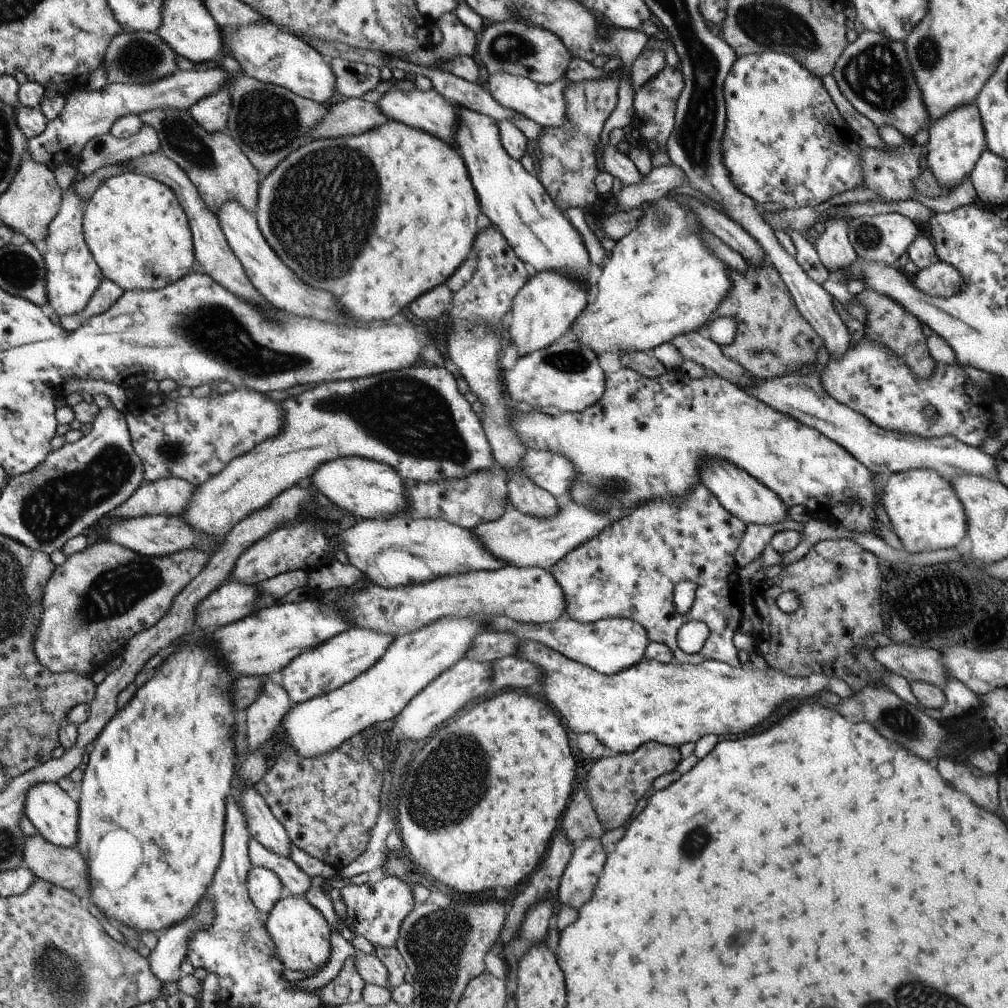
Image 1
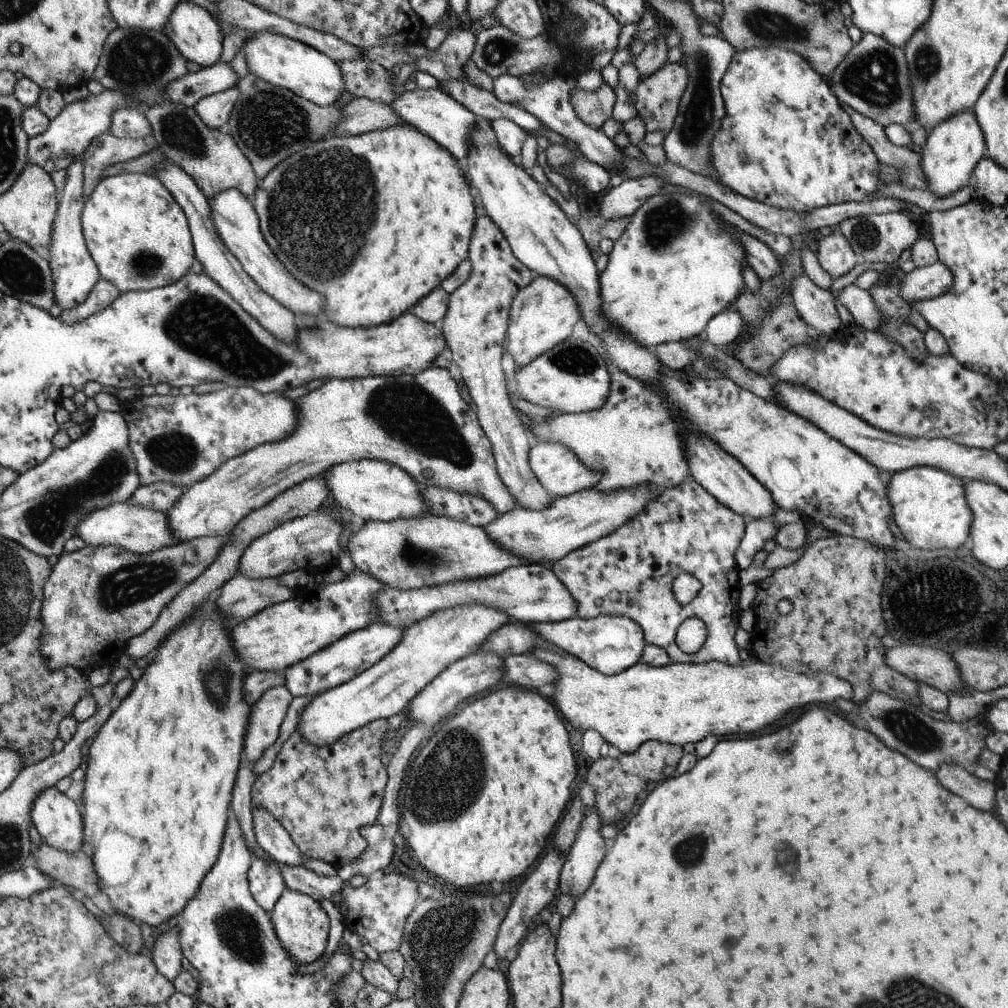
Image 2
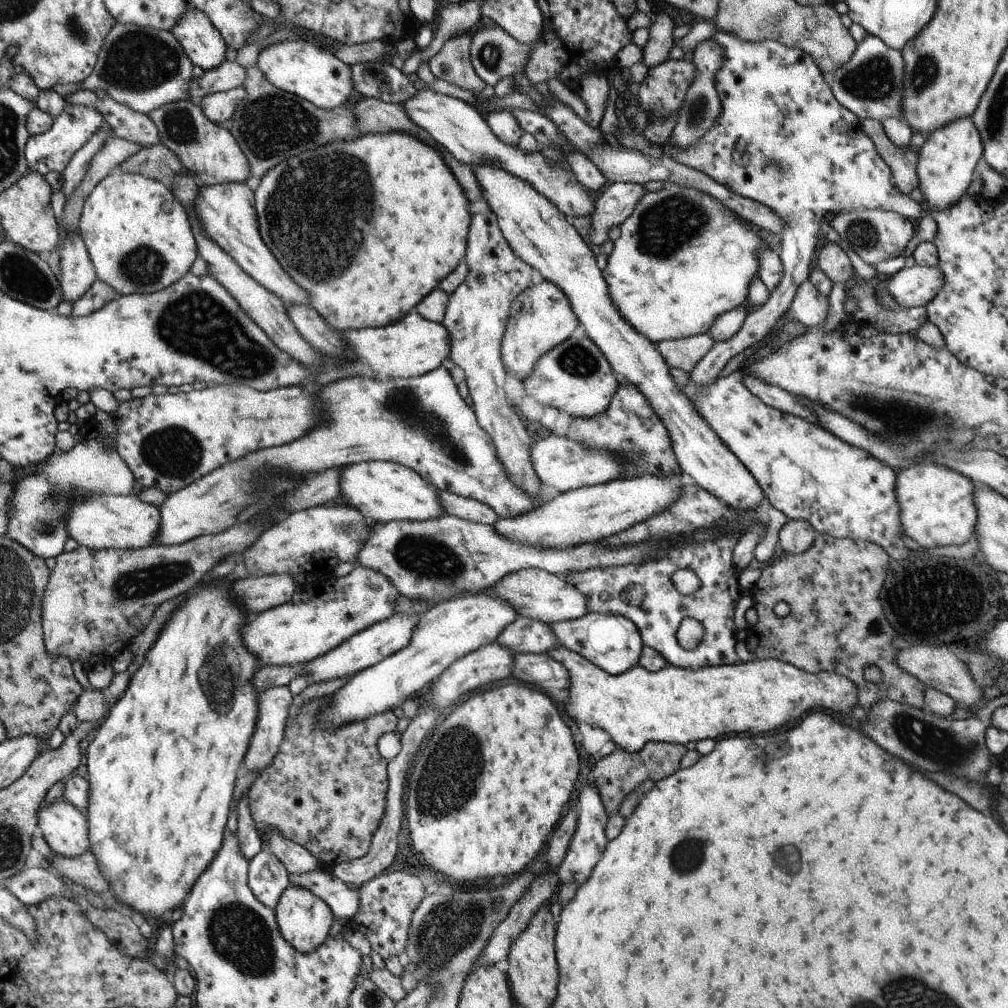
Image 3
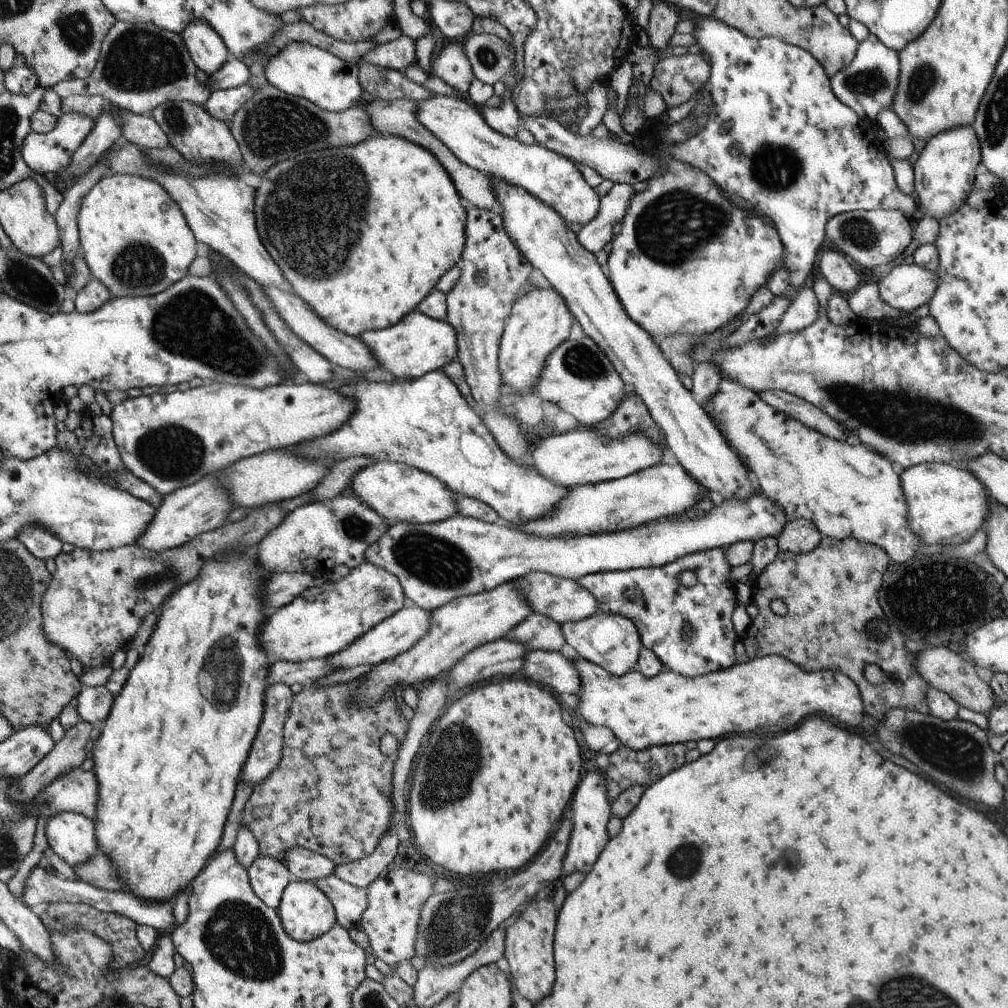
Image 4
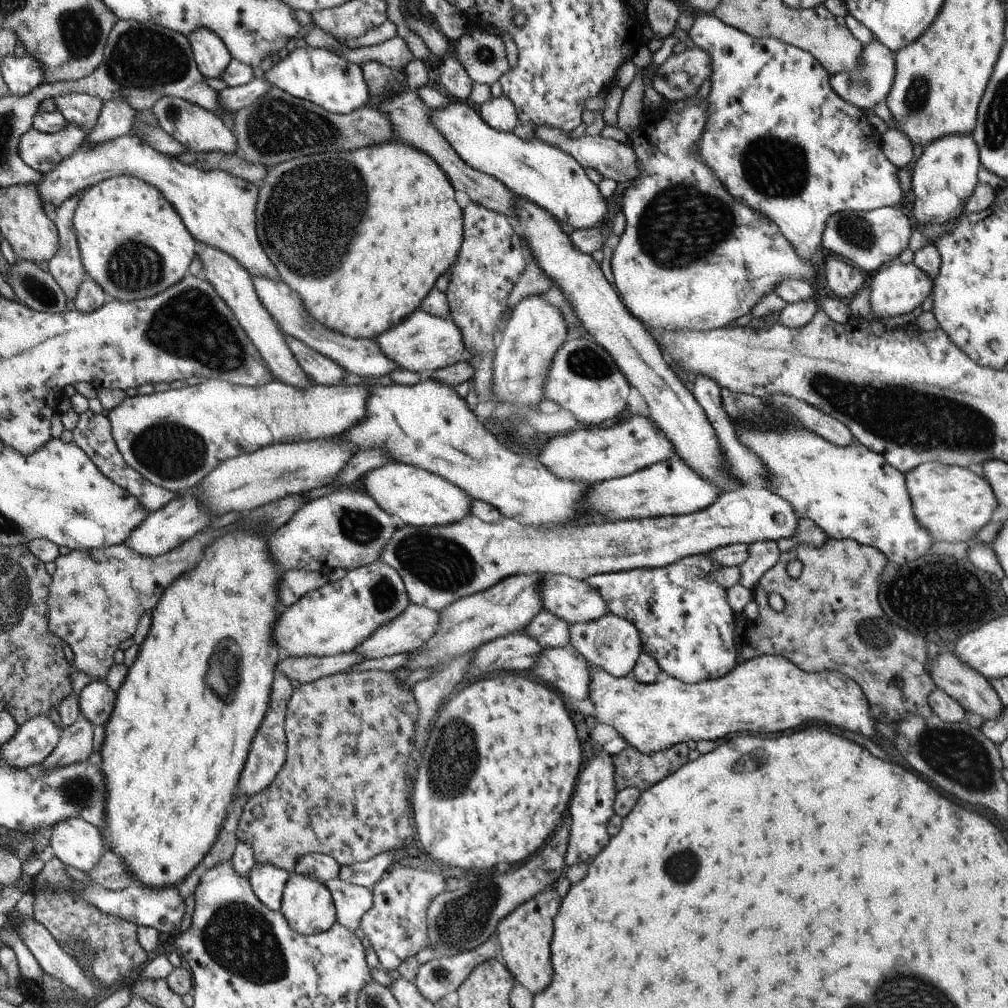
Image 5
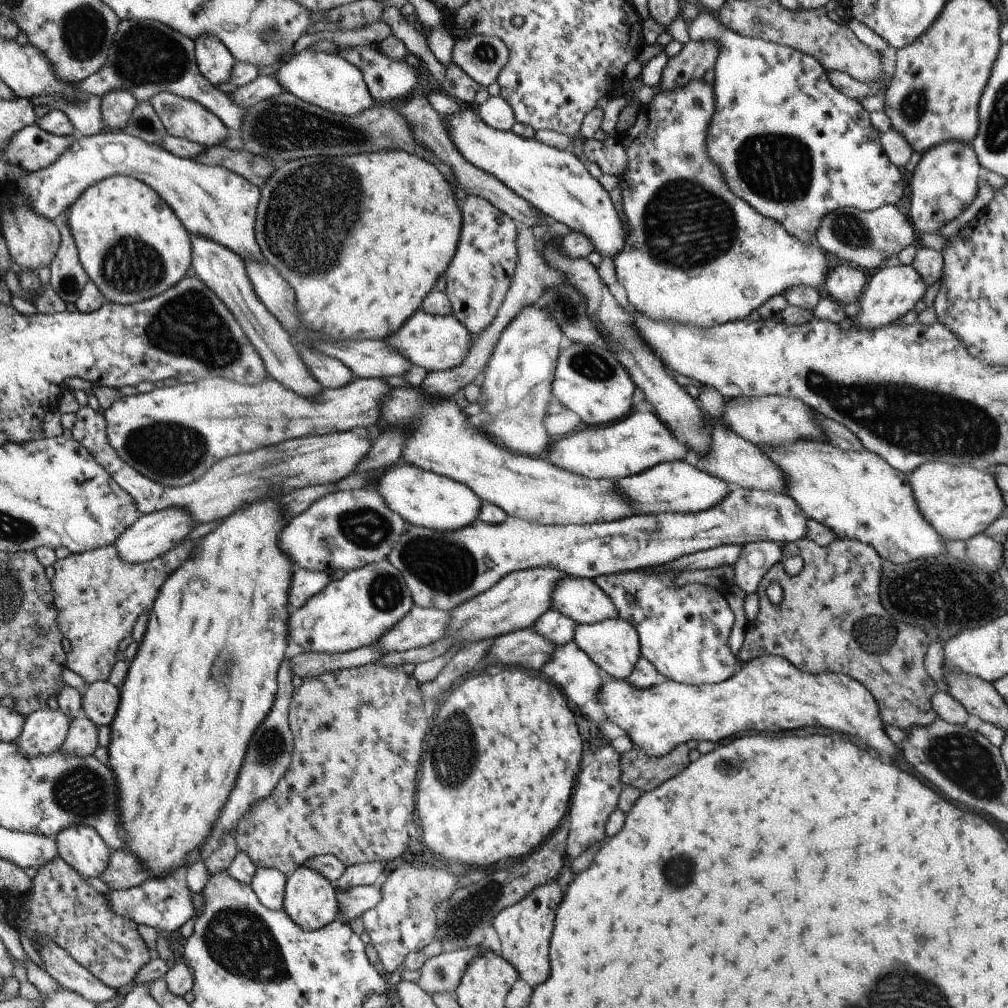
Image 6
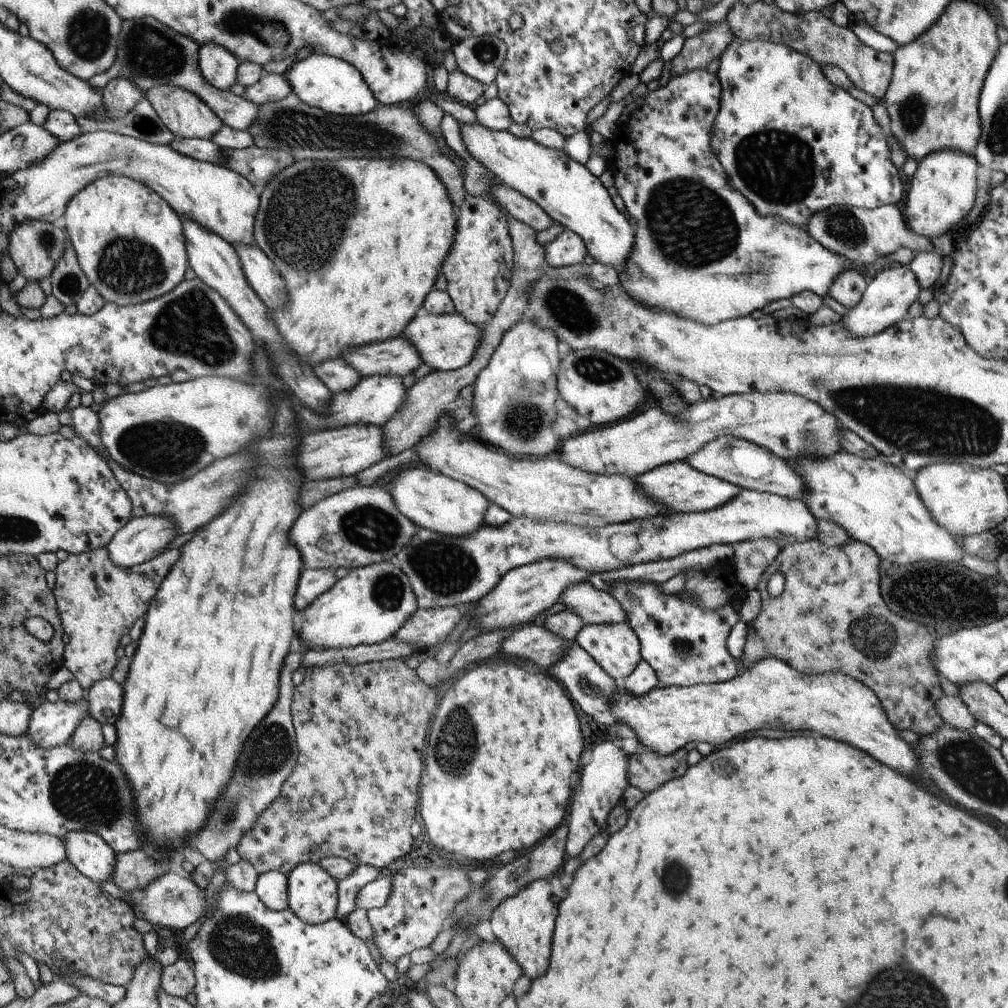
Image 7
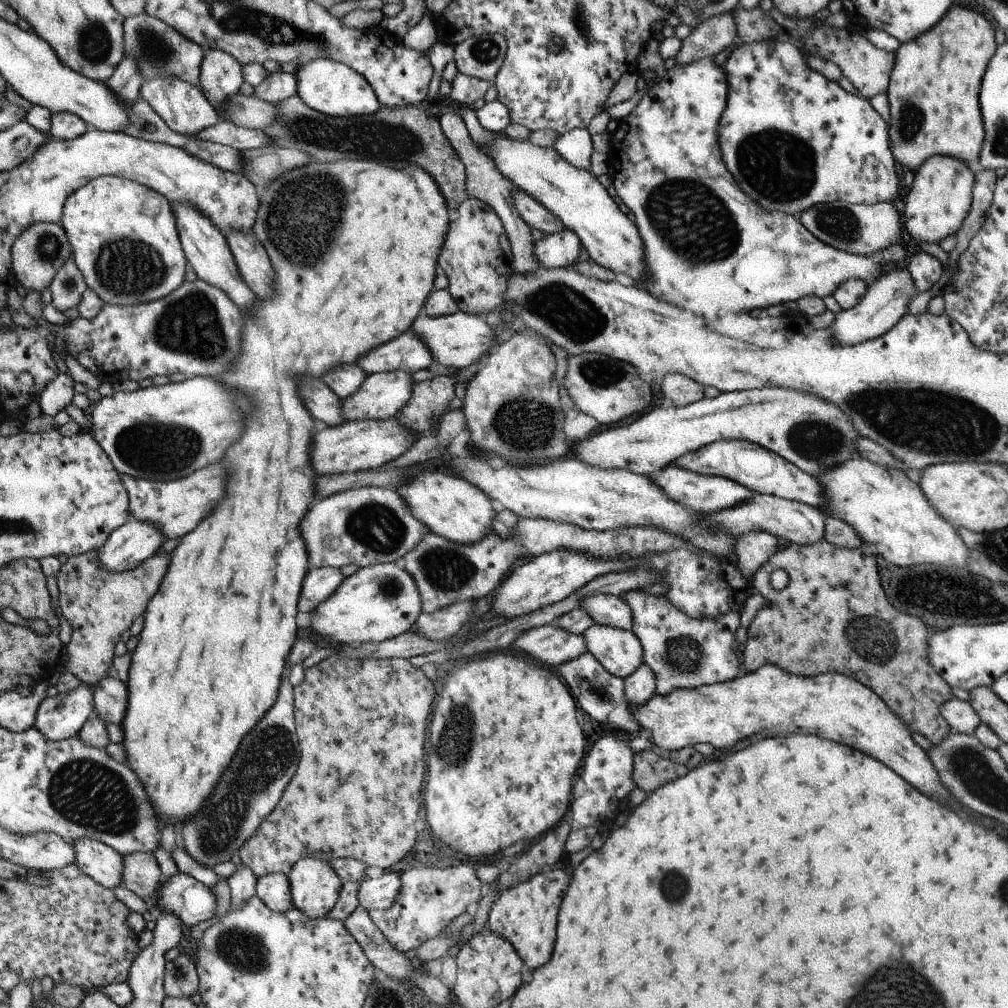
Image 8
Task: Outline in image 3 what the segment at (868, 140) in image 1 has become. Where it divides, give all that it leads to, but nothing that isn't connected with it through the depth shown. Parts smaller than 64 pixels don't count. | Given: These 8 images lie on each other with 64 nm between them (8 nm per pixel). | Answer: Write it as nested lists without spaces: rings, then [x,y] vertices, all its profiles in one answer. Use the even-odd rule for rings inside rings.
[[[859,118],[862,124],[862,132],[872,140],[876,152],[882,156],[882,160],[886,162],[886,166],[890,168],[893,174],[893,183],[897,189],[908,195],[914,188],[920,186],[918,182],[918,156],[917,149],[903,150],[888,139],[882,123],[874,119]]]

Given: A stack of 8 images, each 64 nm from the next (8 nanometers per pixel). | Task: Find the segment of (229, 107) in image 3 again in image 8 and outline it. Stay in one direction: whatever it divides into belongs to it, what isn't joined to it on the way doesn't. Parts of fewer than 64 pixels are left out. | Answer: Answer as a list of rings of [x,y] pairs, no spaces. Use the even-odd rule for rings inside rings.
[[[278,71],[269,73],[266,80],[263,80],[254,86],[252,96],[269,102],[270,104],[279,104],[280,102],[297,94],[298,82],[294,73],[285,73]]]

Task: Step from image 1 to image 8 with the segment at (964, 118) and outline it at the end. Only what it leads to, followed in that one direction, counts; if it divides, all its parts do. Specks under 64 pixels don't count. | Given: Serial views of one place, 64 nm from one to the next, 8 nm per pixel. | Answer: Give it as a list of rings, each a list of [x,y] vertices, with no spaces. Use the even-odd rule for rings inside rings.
[[[931,156],[917,168],[904,206],[904,228],[910,234],[910,245],[939,244],[960,230],[971,209],[976,171],[976,167],[952,156]]]

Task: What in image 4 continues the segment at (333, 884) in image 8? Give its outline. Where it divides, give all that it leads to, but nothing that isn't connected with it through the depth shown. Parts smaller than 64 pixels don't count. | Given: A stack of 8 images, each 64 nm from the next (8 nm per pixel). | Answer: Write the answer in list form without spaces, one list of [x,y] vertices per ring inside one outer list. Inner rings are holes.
[[[293,878],[283,890],[282,904],[278,906],[278,913],[283,921],[284,930],[287,930],[296,942],[312,942],[326,934],[338,921],[335,915],[335,905],[328,895],[324,894],[316,883],[298,881],[296,878]]]

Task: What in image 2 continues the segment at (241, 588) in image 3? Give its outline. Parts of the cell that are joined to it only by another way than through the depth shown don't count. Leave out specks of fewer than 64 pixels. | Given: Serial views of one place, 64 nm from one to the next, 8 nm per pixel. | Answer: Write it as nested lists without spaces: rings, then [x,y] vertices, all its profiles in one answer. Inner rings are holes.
[[[232,578],[220,588],[216,606],[228,618],[250,618],[258,610],[292,600],[294,597],[295,592],[284,586],[284,582],[278,578],[266,578],[266,580]]]

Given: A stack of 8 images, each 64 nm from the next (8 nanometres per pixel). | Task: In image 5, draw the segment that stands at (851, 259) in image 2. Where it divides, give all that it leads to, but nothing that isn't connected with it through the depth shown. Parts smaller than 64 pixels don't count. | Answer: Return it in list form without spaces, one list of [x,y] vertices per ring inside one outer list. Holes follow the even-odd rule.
[[[830,256],[826,258],[825,264],[824,276],[832,294],[842,301],[852,300],[864,284],[864,276],[860,274],[859,269],[843,259]]]

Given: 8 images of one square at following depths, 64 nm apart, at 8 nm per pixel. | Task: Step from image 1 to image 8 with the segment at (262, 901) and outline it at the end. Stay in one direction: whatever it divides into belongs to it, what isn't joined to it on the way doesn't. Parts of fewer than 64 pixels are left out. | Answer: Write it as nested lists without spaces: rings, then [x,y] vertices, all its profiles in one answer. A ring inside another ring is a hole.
[[[272,873],[258,877],[256,895],[258,898],[263,899],[273,911],[286,912],[286,910],[290,910],[294,906],[292,902],[290,878],[282,873]]]

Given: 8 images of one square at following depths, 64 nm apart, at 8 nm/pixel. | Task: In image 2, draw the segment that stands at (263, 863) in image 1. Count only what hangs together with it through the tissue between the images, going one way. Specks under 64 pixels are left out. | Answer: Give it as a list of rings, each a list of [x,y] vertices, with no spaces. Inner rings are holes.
[[[256,844],[256,848],[254,848],[254,850],[252,850],[252,848],[250,847],[249,850],[251,851],[251,854],[253,855],[253,858],[262,858],[262,860],[268,860],[268,862],[276,862],[276,864],[278,864],[278,866],[280,866],[280,870],[283,870],[283,877],[284,877],[284,882],[286,883],[287,887],[290,890],[296,891],[296,892],[300,892],[300,894],[307,894],[307,895],[311,895],[312,898],[315,898],[317,901],[320,900],[330,900],[330,902],[333,902],[334,904],[336,904],[336,900],[334,900],[334,898],[336,898],[336,896],[338,896],[338,898],[340,898],[340,894],[342,893],[342,888],[344,888],[344,886],[346,885],[346,883],[344,881],[342,881],[342,879],[340,877],[338,877],[338,875],[336,876],[318,876],[318,874],[316,874],[316,872],[312,872],[312,870],[308,870],[307,868],[304,868],[304,866],[300,865],[300,866],[286,866],[286,864],[284,864],[284,862],[277,862],[276,860],[274,860],[274,858],[272,858],[272,856],[270,856],[270,854],[266,853],[266,850],[263,850],[262,847],[260,847],[258,844]]]

